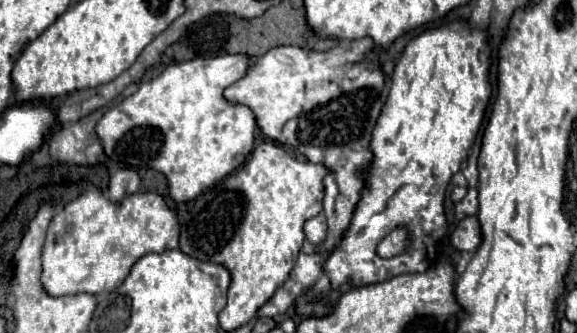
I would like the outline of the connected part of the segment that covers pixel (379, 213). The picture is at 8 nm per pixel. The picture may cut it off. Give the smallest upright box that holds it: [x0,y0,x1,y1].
[324,21,492,289]

